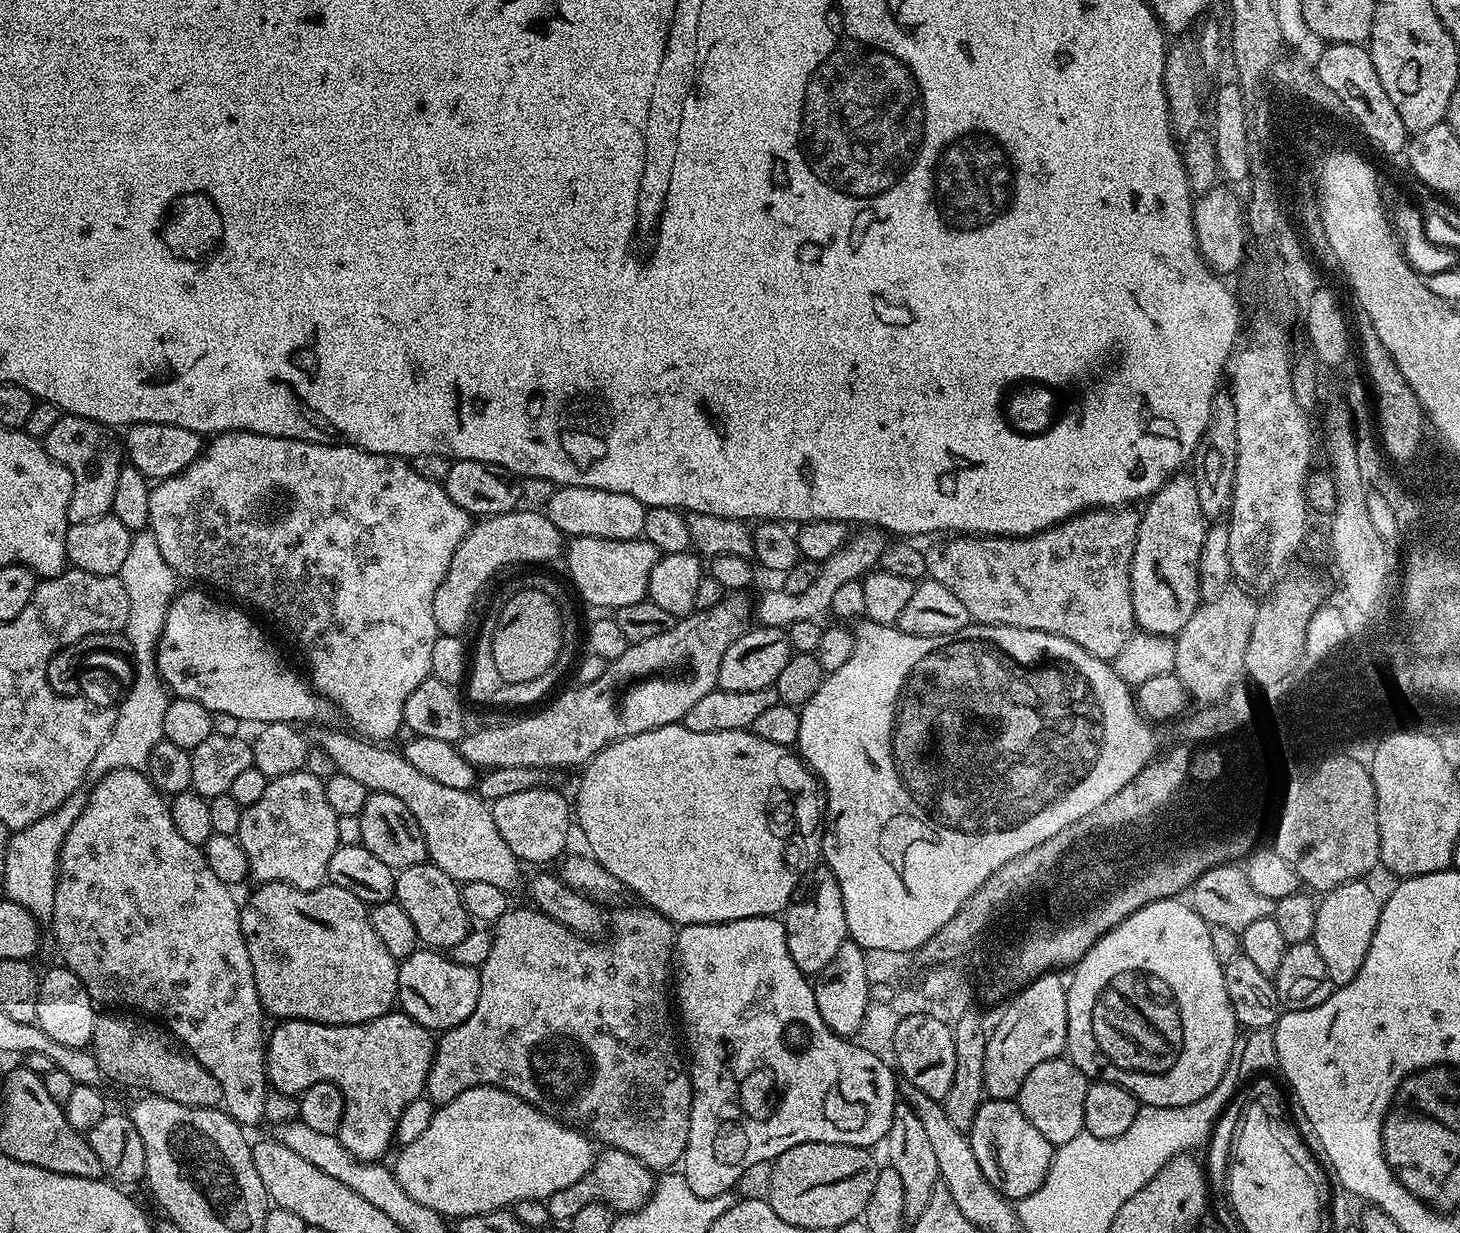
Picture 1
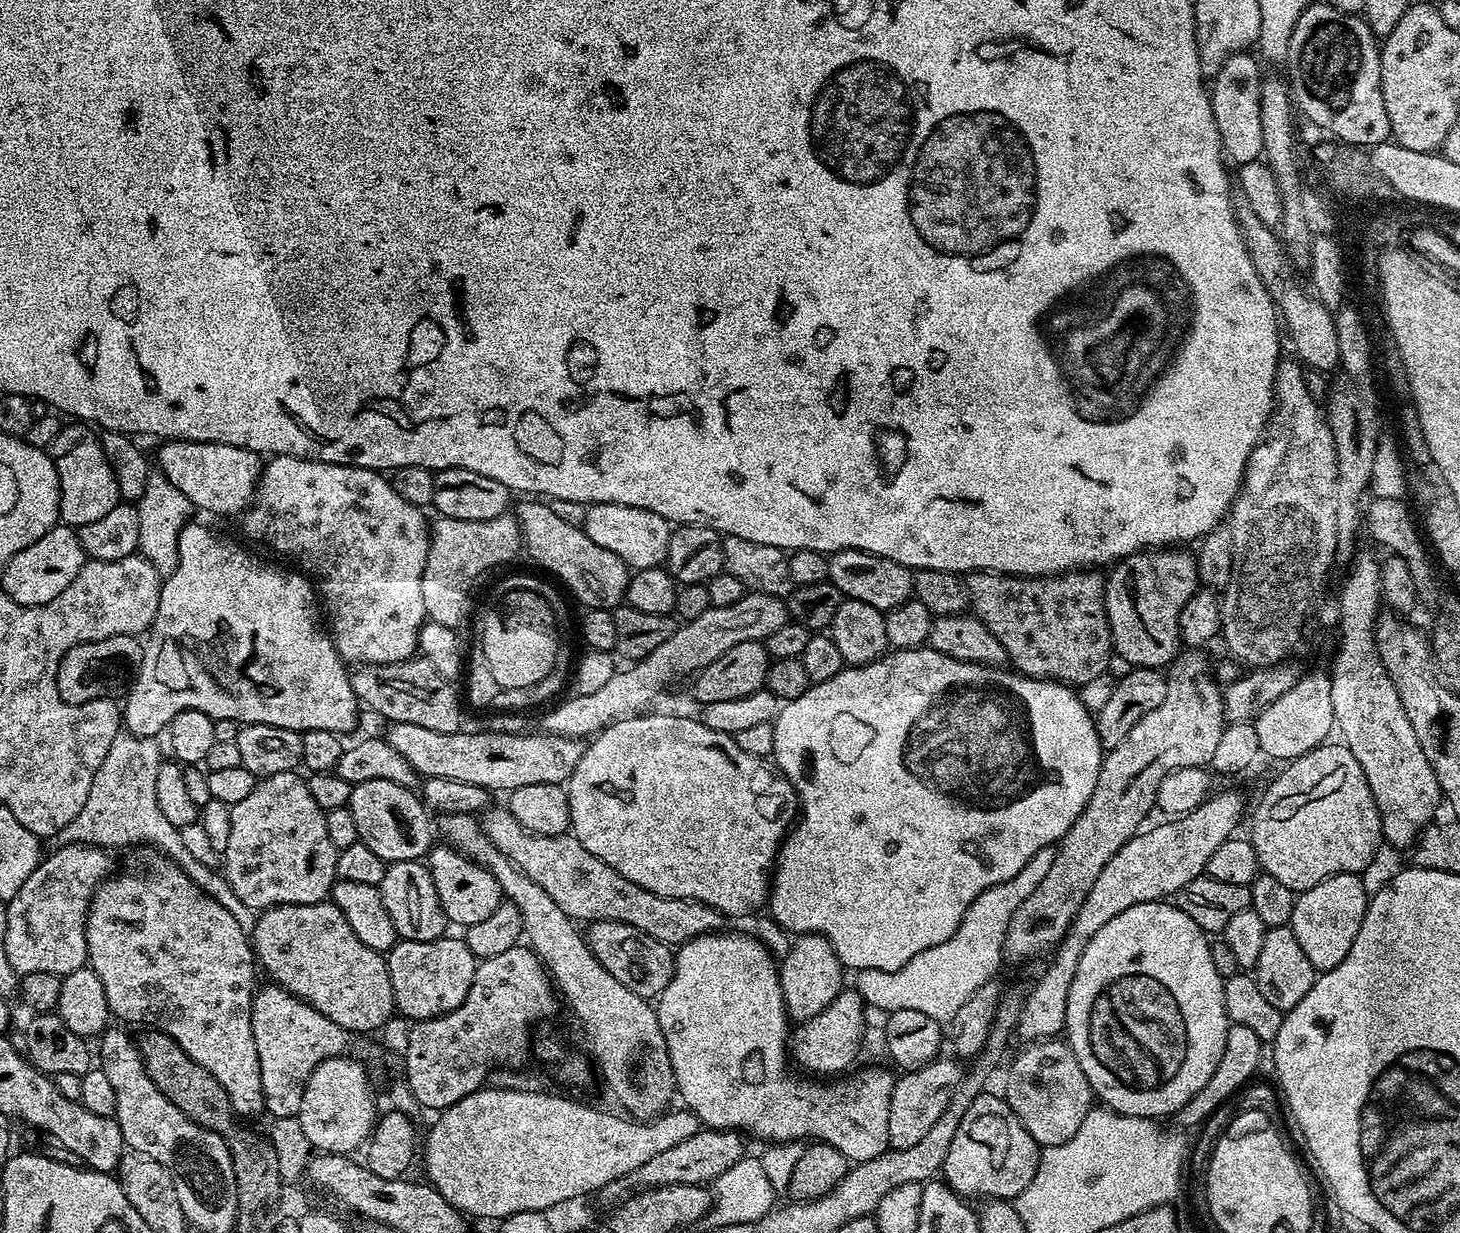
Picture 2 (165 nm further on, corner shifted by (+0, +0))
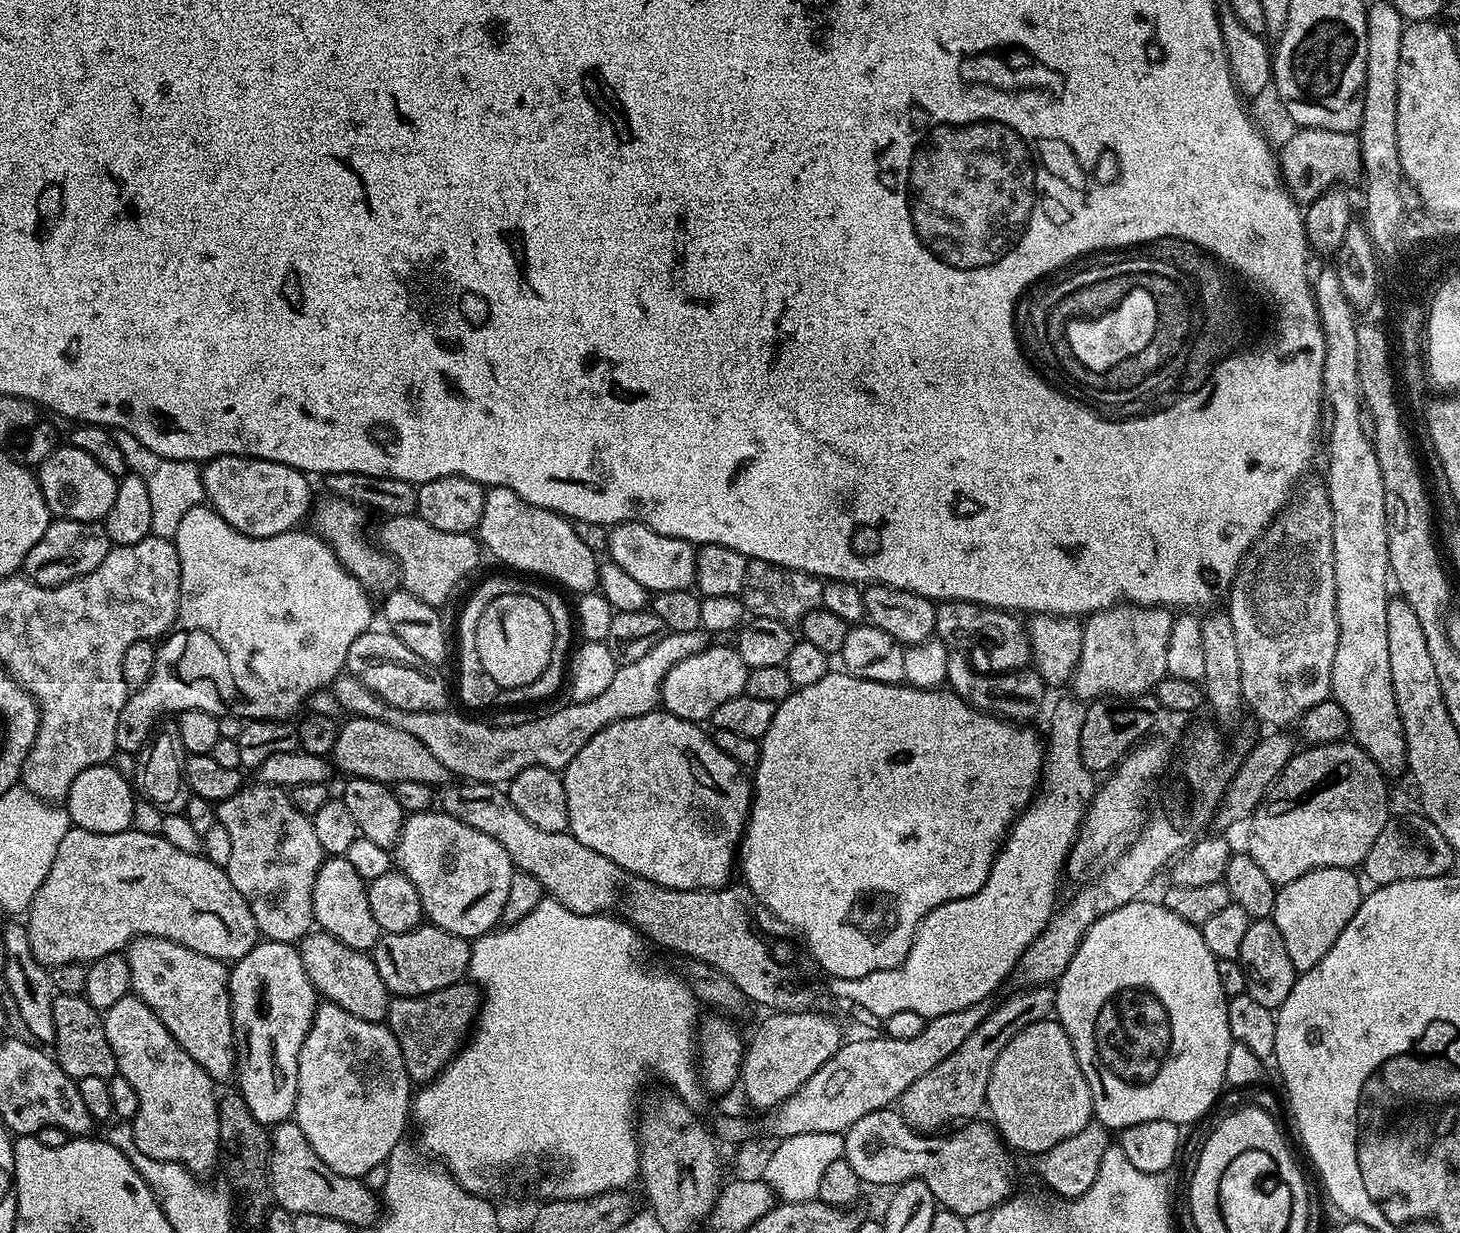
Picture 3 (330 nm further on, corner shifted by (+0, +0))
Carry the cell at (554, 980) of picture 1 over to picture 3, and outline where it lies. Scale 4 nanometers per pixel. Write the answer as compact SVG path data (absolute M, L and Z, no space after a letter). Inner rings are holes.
M461 982L442 990L434 990L425 996L392 996L388 1002L388 1029L398 1038L398 1050L402 1050L402 1062L406 1062L406 1074L413 1085L428 1084L455 1058L462 1045L469 1039L470 1029L475 1025L482 1003L482 993L475 984Z

